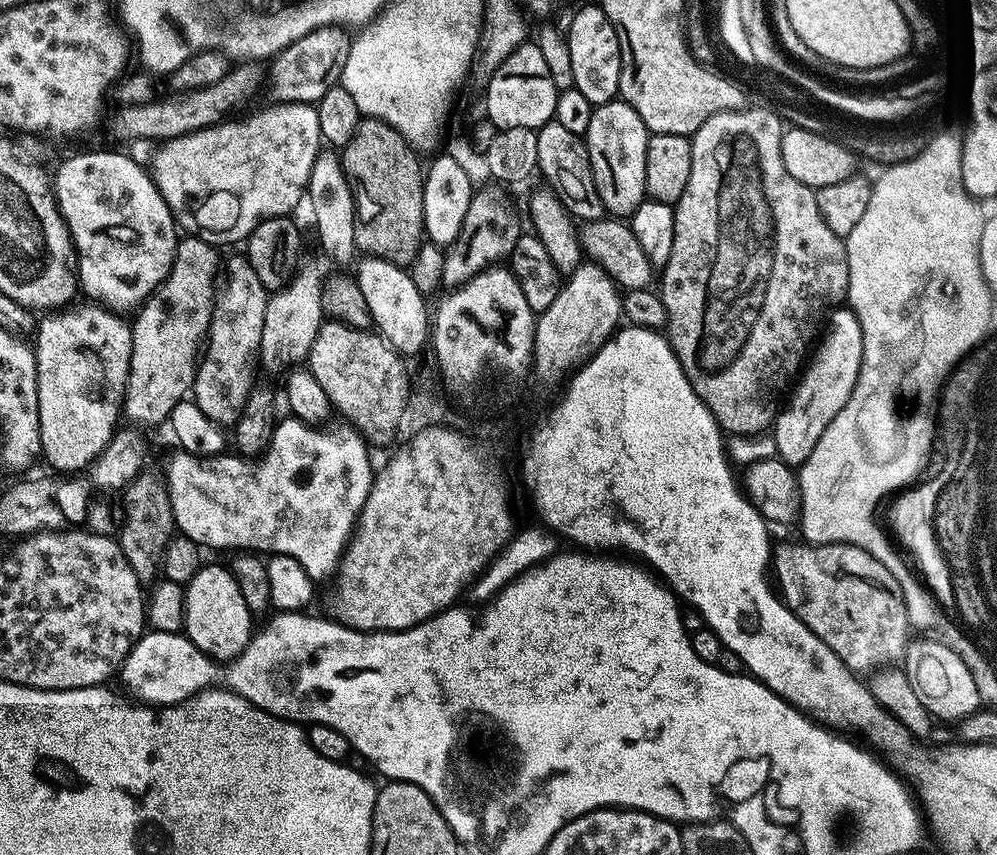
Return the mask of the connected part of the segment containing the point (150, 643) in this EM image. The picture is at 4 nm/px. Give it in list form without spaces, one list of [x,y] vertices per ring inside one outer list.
[[[148,630],[132,645],[130,654],[120,666],[118,680],[128,687],[126,692],[129,697],[149,706],[167,706],[180,703],[209,687],[208,664],[210,665],[209,657],[205,656],[202,650],[198,650],[198,646],[194,646],[194,642],[190,642],[187,636],[174,632]]]

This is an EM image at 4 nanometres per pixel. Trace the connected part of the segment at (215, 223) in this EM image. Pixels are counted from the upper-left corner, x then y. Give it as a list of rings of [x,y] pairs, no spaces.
[[[272,102],[269,108],[260,108],[257,112],[252,112],[249,116],[244,116],[241,120],[225,119],[223,122],[210,125],[208,128],[194,130],[193,132],[182,133],[178,137],[165,139],[159,145],[161,147],[152,156],[150,163],[150,175],[156,188],[162,194],[166,206],[172,211],[172,216],[176,219],[177,225],[185,233],[194,235],[200,240],[213,246],[220,244],[236,244],[247,241],[248,236],[258,225],[266,219],[275,216],[288,216],[295,208],[299,199],[306,196],[308,179],[310,178],[311,167],[314,166],[315,158],[322,151],[322,137],[318,126],[318,114],[312,104],[298,104],[295,102]]]

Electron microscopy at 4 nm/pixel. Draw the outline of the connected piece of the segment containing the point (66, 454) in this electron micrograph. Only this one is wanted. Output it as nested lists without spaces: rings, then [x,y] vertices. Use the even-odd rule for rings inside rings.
[[[92,302],[76,307],[49,311],[45,315],[48,317],[39,321],[34,332],[42,456],[45,461],[48,459],[50,467],[60,472],[74,472],[70,474],[83,473],[87,464],[88,467],[95,465],[96,459],[104,453],[104,447],[118,431],[116,423],[122,420],[132,349],[132,325],[123,315],[109,312]]]

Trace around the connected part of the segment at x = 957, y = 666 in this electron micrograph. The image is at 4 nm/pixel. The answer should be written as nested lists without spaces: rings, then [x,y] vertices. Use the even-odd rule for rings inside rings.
[[[923,638],[909,639],[902,657],[902,669],[918,696],[918,702],[937,721],[958,722],[962,717],[970,715],[981,707],[974,680],[966,670],[966,665],[953,651],[939,645],[938,642]]]

